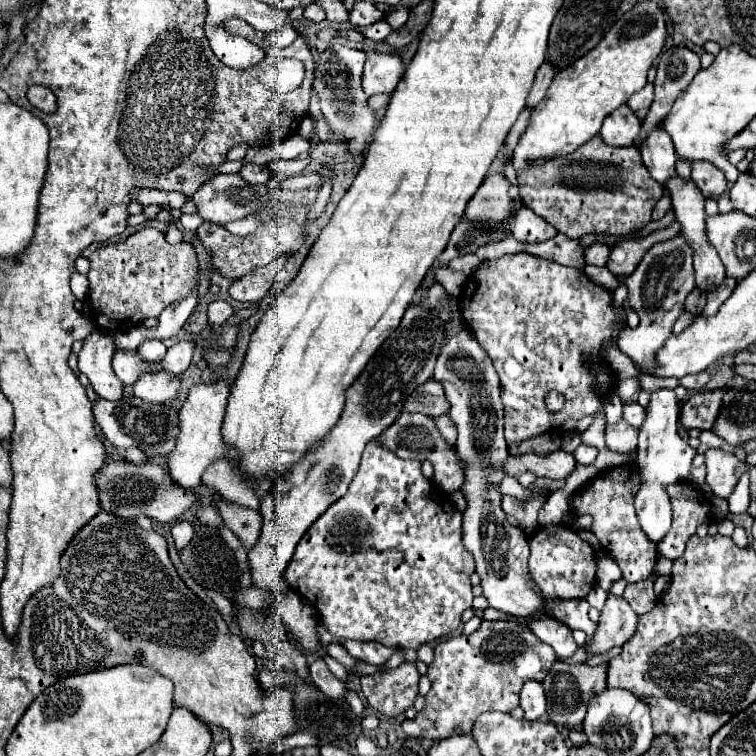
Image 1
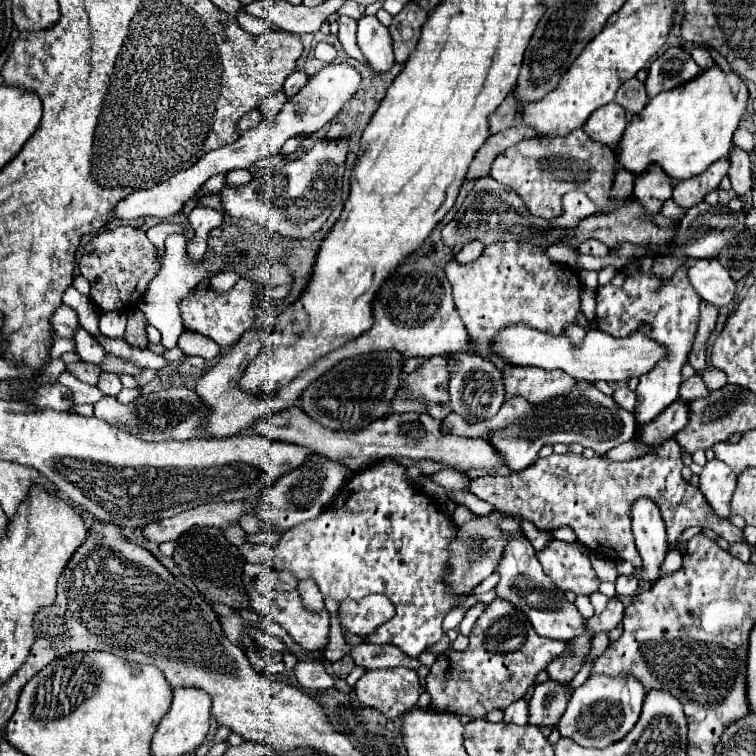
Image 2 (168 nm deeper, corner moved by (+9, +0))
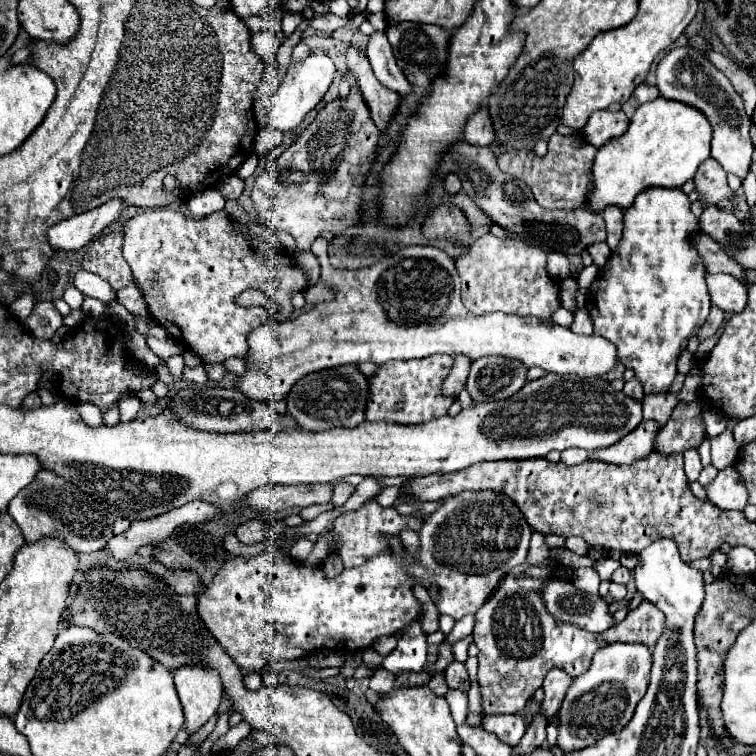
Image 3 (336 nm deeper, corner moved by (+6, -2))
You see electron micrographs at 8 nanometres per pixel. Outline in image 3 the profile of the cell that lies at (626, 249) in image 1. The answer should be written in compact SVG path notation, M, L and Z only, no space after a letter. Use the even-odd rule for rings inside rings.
M707 158L695 174L695 188L703 194L703 200L709 204L717 204L723 198L733 200L735 192L727 184L727 174L723 166L715 158Z

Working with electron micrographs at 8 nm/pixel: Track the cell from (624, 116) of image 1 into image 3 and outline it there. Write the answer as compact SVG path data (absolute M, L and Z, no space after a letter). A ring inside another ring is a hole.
M599 110L593 112L583 128L583 136L589 144L593 144L595 148L599 148L601 144L605 144L607 140L613 140L617 136L621 136L629 126L629 118L625 116L625 112L609 112L609 110Z

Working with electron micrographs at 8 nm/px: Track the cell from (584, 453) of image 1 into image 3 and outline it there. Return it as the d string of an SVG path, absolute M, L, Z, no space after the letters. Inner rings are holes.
M569 448L561 452L561 462L567 466L580 464L589 459L588 451L580 448Z

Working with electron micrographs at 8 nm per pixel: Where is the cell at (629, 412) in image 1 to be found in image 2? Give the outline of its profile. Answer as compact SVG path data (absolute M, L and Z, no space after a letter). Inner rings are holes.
M628 388L616 390L612 398L616 400L616 404L618 404L620 408L624 408L624 410L628 410L628 412L632 412L634 406L636 406L636 394L634 394L632 390L628 390Z

